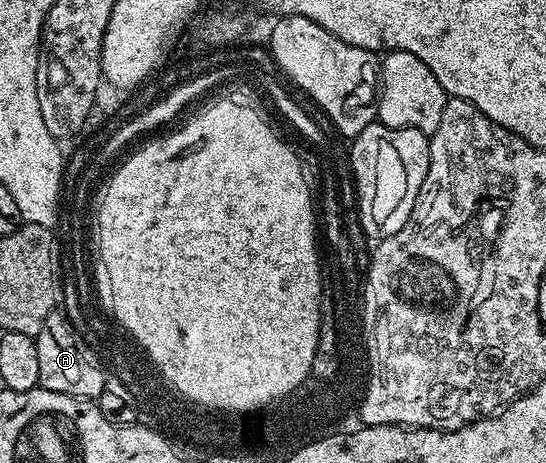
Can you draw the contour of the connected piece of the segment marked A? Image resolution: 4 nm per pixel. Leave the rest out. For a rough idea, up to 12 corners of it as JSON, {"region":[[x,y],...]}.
{"region":[[68,313],[39,328],[40,389],[95,400],[106,367]]}

